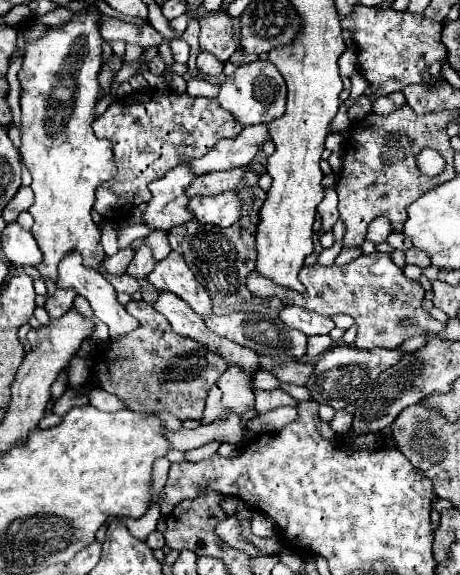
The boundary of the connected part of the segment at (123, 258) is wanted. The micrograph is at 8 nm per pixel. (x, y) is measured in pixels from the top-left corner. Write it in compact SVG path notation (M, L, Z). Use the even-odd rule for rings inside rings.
M131 247L119 249L113 257L107 257L107 259L103 261L103 265L105 265L105 269L107 269L109 273L119 275L119 273L123 273L123 271L127 269L127 265L129 265L129 261L131 261L133 255L135 255L135 251L133 251Z

